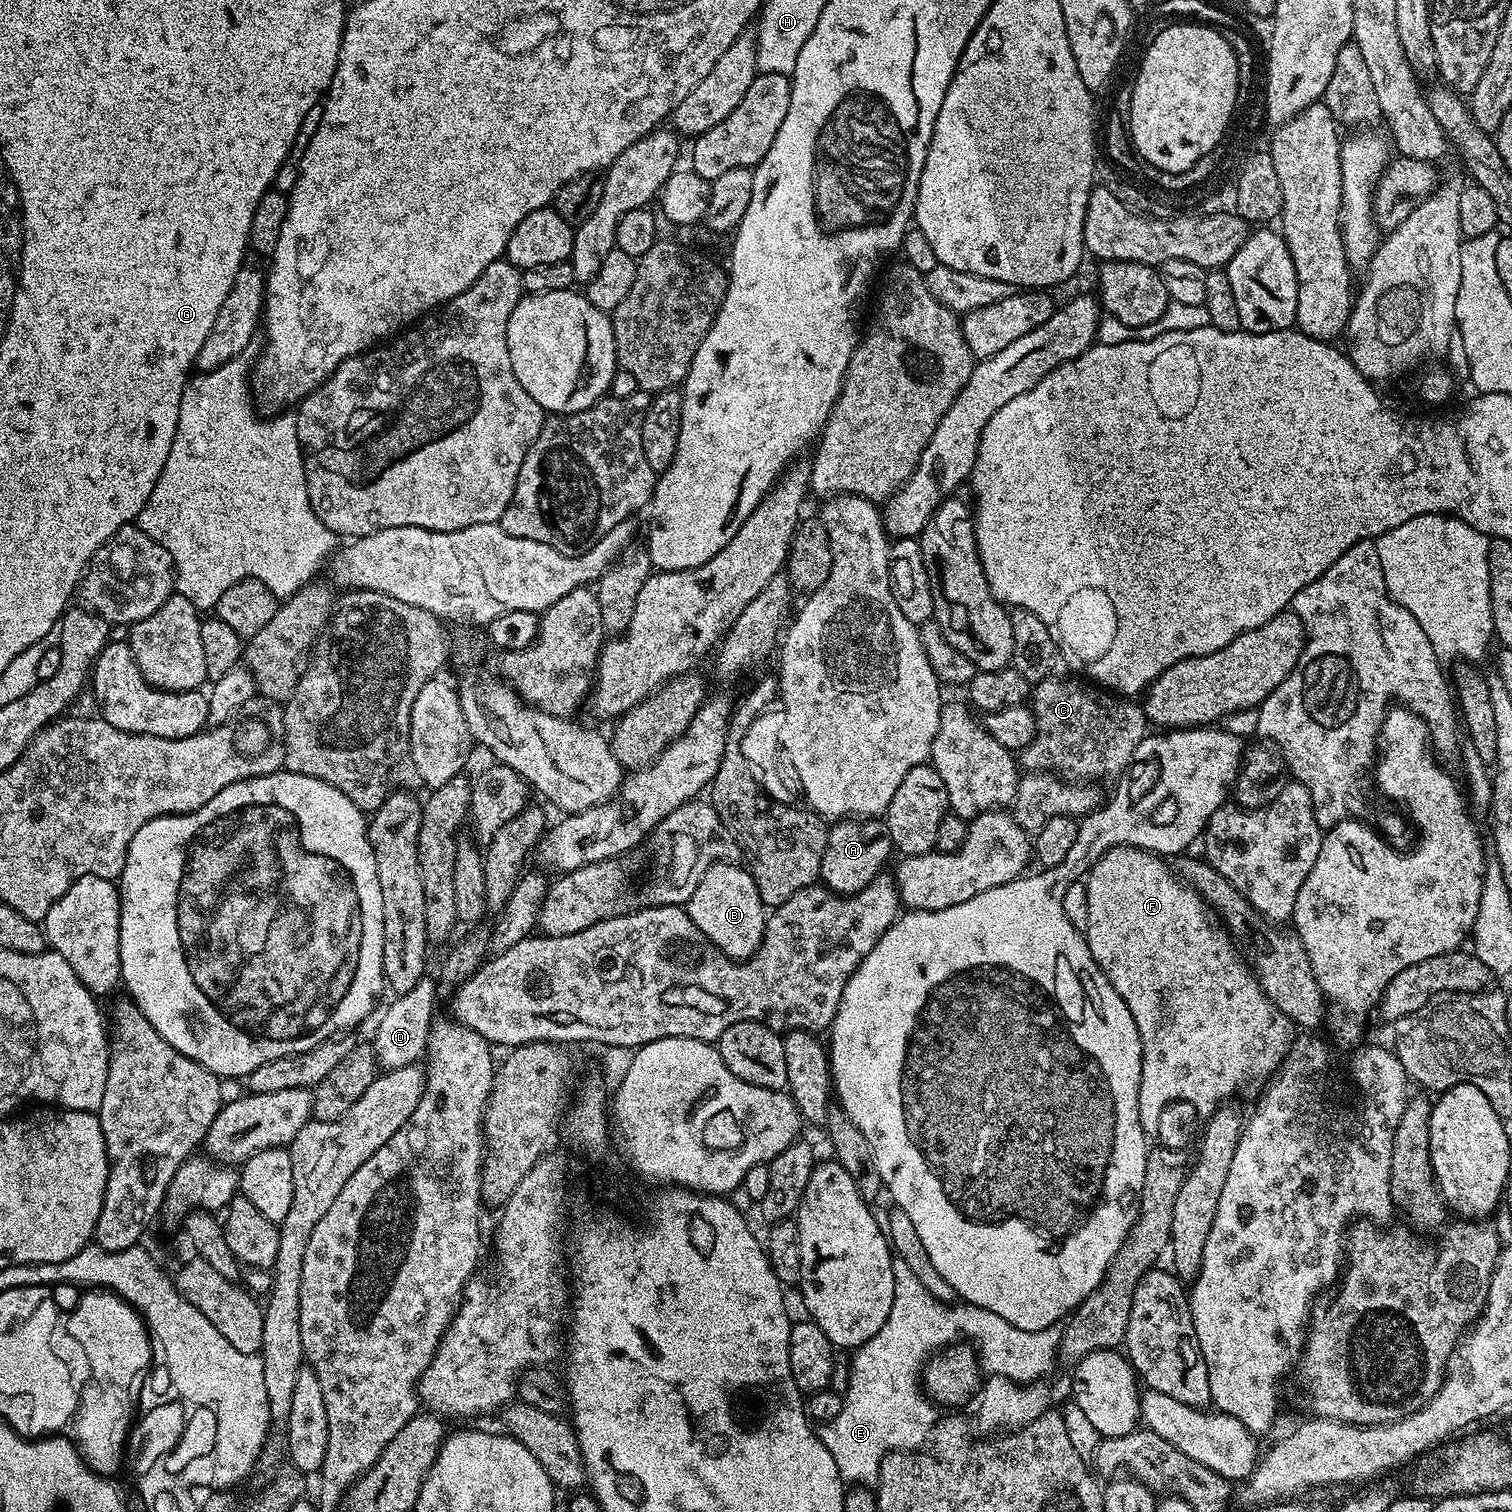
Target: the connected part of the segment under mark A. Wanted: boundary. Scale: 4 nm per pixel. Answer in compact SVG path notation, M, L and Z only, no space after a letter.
M845 818L835 821L828 830L828 845L822 854L819 883L840 896L862 891L885 871L884 863L894 856L888 825L880 818Z

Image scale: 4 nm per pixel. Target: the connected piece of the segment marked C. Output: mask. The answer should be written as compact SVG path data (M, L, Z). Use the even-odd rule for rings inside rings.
M1051 676L1049 680L1035 681L1030 692L1030 707L1036 719L1036 733L1019 753L1019 763L1028 772L1050 772L1069 782L1111 781L1128 767L1134 750L1138 750L1149 731L1150 721L1135 699L1107 691L1092 682L1068 679Z

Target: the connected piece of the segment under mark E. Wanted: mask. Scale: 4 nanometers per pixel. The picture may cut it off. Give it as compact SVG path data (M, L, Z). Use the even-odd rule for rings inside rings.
M899 1258L893 1259L892 1269L894 1270L894 1302L890 1302L890 1314L886 1318L886 1322L882 1322L882 1330L878 1330L878 1334L874 1334L874 1338L870 1338L870 1342L866 1342L860 1348L855 1349L851 1353L852 1365L848 1368L848 1389L843 1389L842 1395L844 1405L838 1414L838 1418L834 1418L828 1424L819 1425L818 1435L820 1441L826 1446L826 1450L830 1450L830 1458L834 1458L834 1466L838 1466L840 1476L852 1486L872 1486L879 1481L880 1467L882 1466L882 1458L888 1452L903 1452L905 1450L919 1450L928 1443L933 1428L936 1427L938 1419L937 1405L933 1404L924 1394L922 1387L922 1373L924 1365L929 1359L936 1355L941 1348L947 1348L949 1344L955 1344L960 1341L971 1342L978 1349L978 1359L981 1369L988 1376L1004 1376L1007 1380L1013 1380L1015 1384L1030 1384L1041 1379L1043 1372L1048 1372L1052 1368L1052 1363L1057 1363L1060 1354L1060 1336L1061 1329L1053 1326L1043 1328L1042 1330L1018 1330L1018 1326L1014 1326L1010 1322L1006 1322L1006 1318L998 1318L998 1314L994 1314L985 1308L979 1308L973 1304L965 1304L963 1302L945 1302L934 1298L934 1294L930 1294L926 1290L926 1286L922 1286L922 1282L910 1269L906 1266L906 1262L902 1262Z

